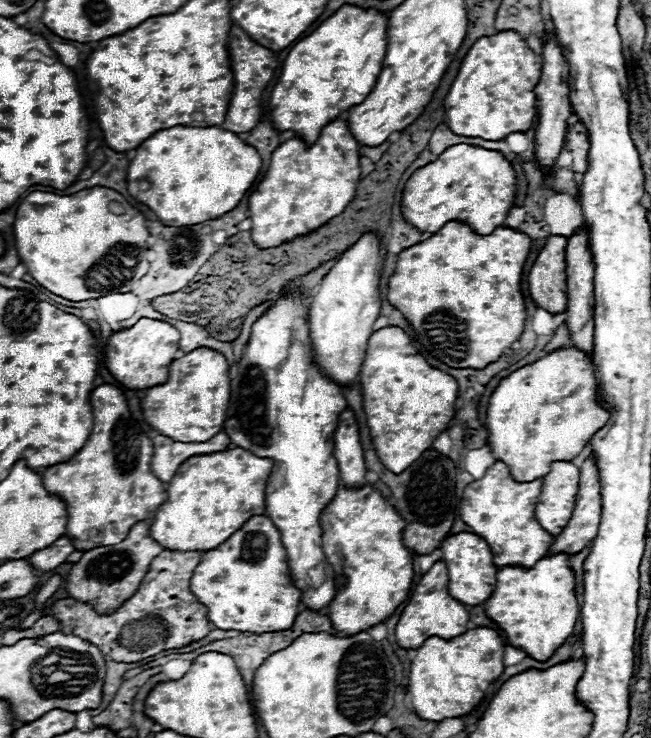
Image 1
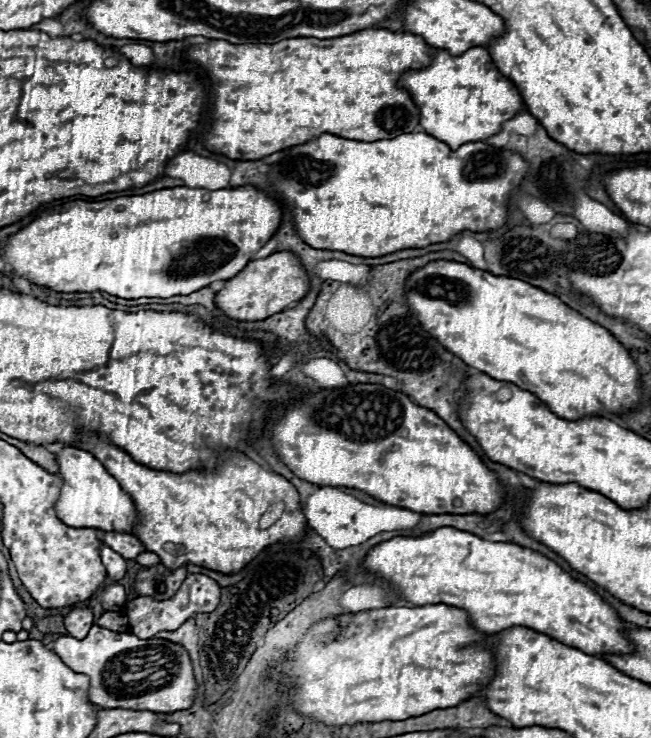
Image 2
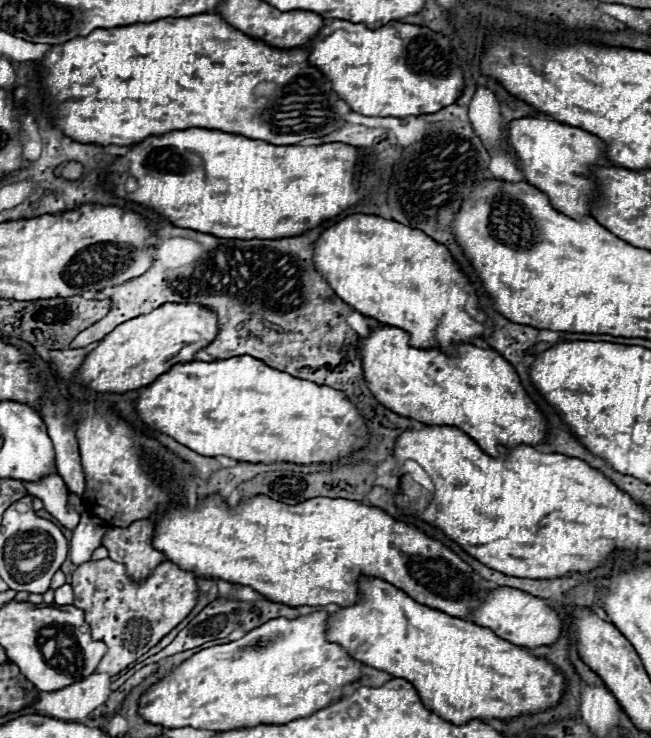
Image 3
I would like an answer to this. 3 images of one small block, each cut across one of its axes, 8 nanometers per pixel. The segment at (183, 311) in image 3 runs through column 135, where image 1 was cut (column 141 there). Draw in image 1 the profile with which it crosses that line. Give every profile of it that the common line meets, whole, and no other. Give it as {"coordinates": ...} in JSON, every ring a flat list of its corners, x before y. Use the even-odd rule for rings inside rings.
{"coordinates":[[140,318,132,328,114,332,108,338,106,368,120,384,124,384,130,390,148,390,156,384,166,384,168,368,176,358,174,354,178,352,178,340,180,334,174,326,160,320]]}

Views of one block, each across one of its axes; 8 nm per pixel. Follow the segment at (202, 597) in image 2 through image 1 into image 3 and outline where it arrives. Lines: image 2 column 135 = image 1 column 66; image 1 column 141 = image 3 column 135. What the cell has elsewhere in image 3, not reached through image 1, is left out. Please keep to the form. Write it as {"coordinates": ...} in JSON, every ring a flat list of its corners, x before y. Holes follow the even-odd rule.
{"coordinates":[[110,558,88,560,74,570,70,584,74,588,74,606,86,612,86,622,92,628,92,638,108,644,108,652,96,672,106,672,110,676,118,674,128,664,146,654,152,646,156,646,192,612,198,602,196,576,188,570,182,570,174,562,160,564,148,580,136,584,126,576,124,564,118,564],[126,628,128,646,124,646]]}

